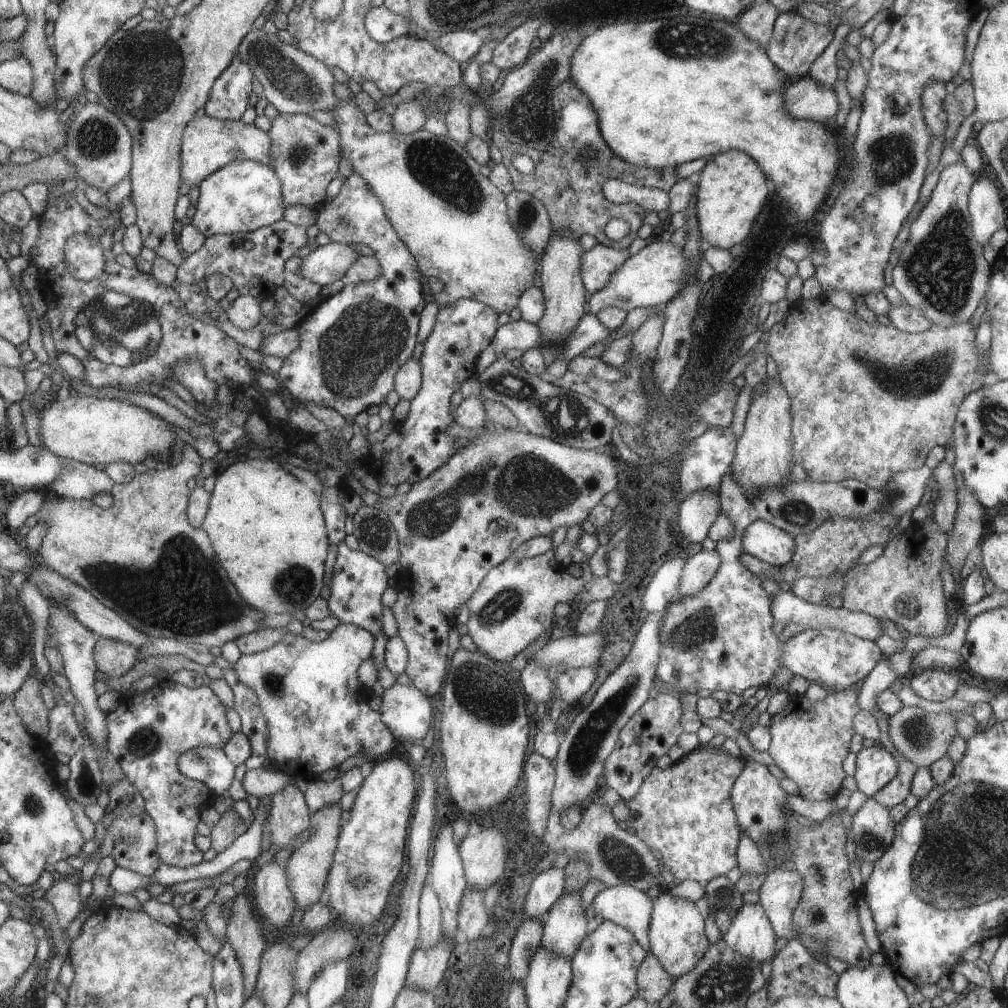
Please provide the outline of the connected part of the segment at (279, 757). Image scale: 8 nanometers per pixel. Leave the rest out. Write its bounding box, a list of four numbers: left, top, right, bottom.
[232,623,396,781]

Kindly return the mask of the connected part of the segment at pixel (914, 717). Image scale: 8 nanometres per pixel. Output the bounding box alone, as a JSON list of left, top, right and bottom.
[888,706,956,767]

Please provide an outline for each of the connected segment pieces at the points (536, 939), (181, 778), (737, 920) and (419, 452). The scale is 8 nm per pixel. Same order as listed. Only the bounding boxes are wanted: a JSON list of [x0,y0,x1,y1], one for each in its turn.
[[508,918,543,984],[104,680,233,869],[722,902,777,964],[365,298,497,487]]

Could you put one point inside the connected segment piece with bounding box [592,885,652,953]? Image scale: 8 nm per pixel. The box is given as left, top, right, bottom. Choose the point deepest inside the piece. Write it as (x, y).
(625, 906)

